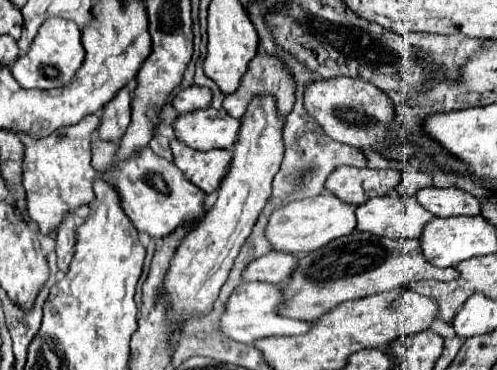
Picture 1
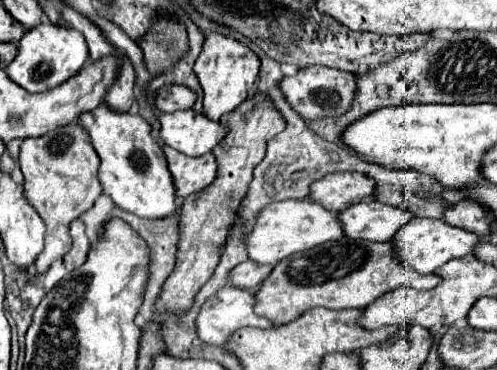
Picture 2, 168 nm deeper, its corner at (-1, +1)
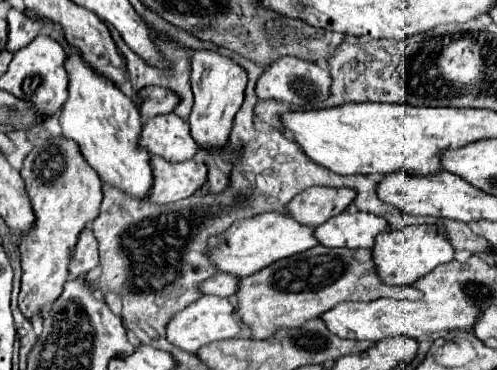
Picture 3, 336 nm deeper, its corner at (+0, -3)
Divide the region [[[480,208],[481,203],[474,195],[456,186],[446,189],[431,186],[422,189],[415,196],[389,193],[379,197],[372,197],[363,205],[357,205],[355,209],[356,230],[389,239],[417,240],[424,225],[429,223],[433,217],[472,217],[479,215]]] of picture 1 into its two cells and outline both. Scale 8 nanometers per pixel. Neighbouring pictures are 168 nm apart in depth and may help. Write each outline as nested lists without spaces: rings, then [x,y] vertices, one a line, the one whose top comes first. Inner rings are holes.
[[[431,186],[422,189],[415,196],[423,209],[438,218],[472,217],[480,213],[480,201],[456,186],[446,189]]]
[[[389,193],[379,197],[372,197],[363,205],[357,205],[355,217],[357,231],[373,233],[378,237],[389,239],[417,240],[420,237],[420,233],[422,233],[424,225],[429,223],[435,216],[418,204],[416,196]]]

